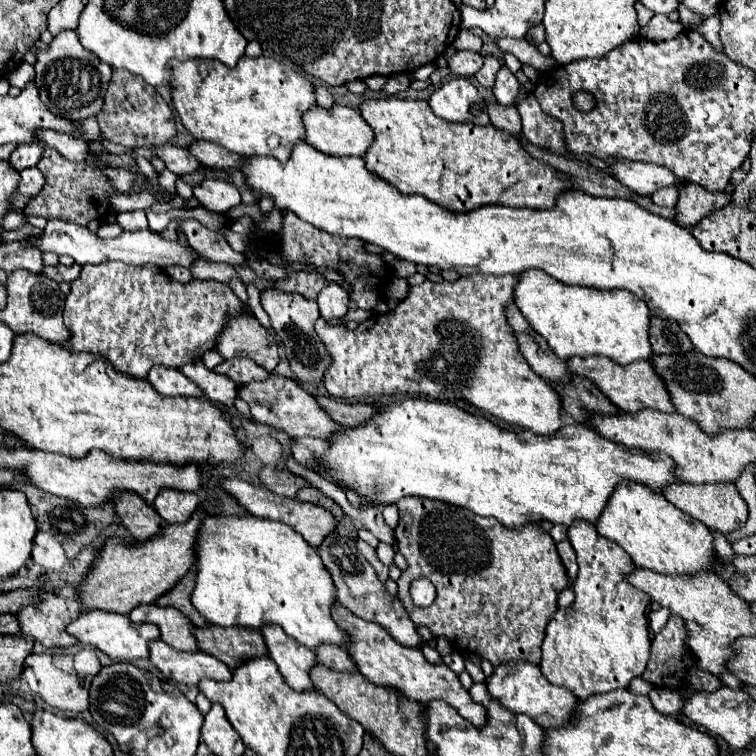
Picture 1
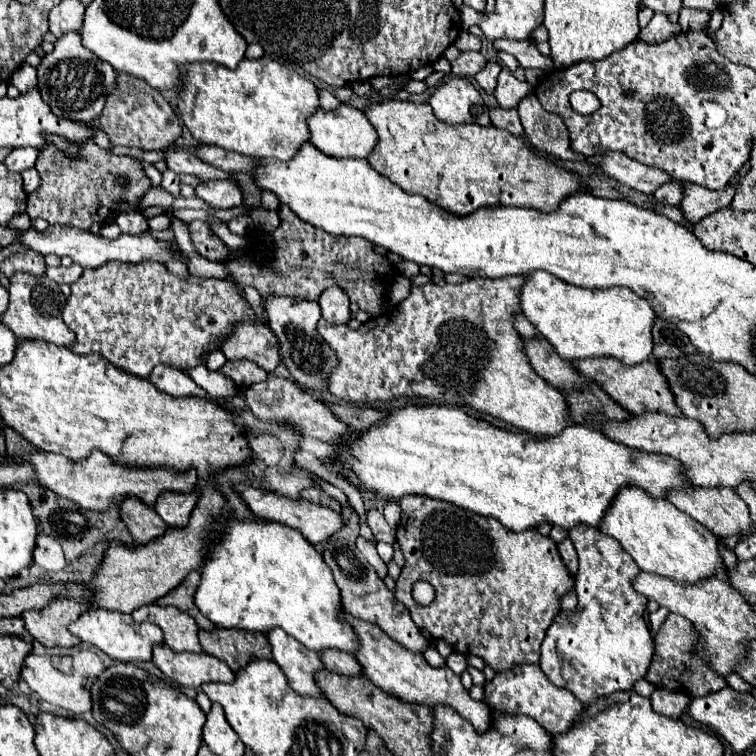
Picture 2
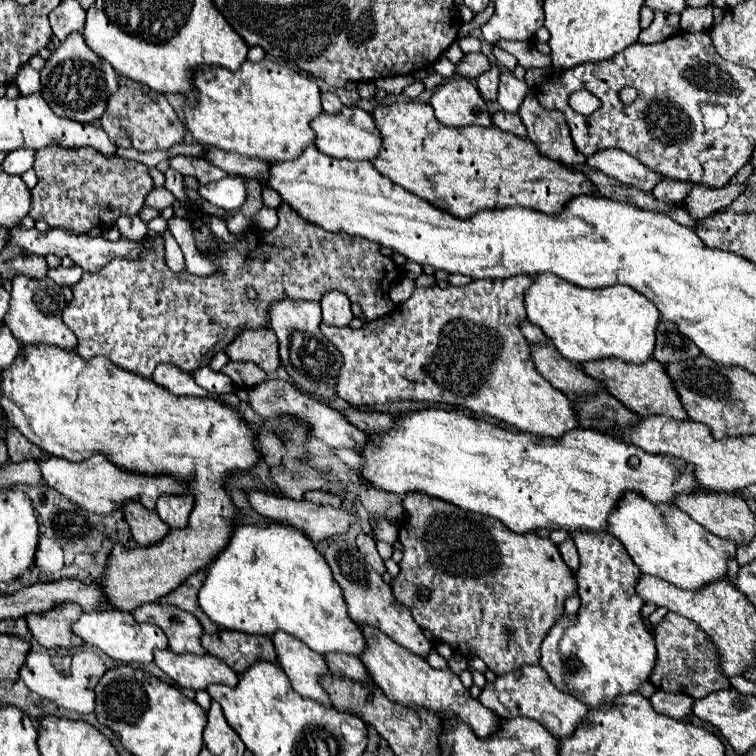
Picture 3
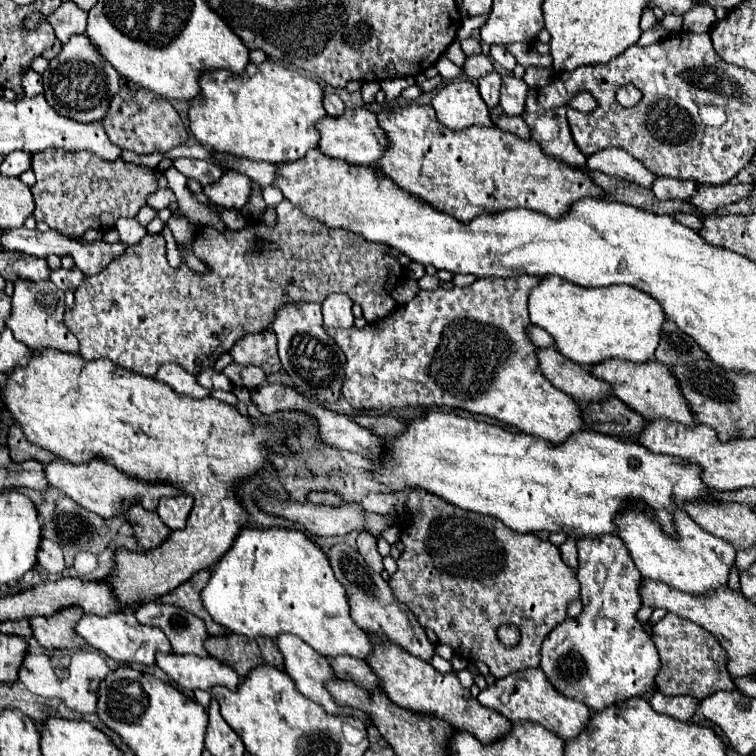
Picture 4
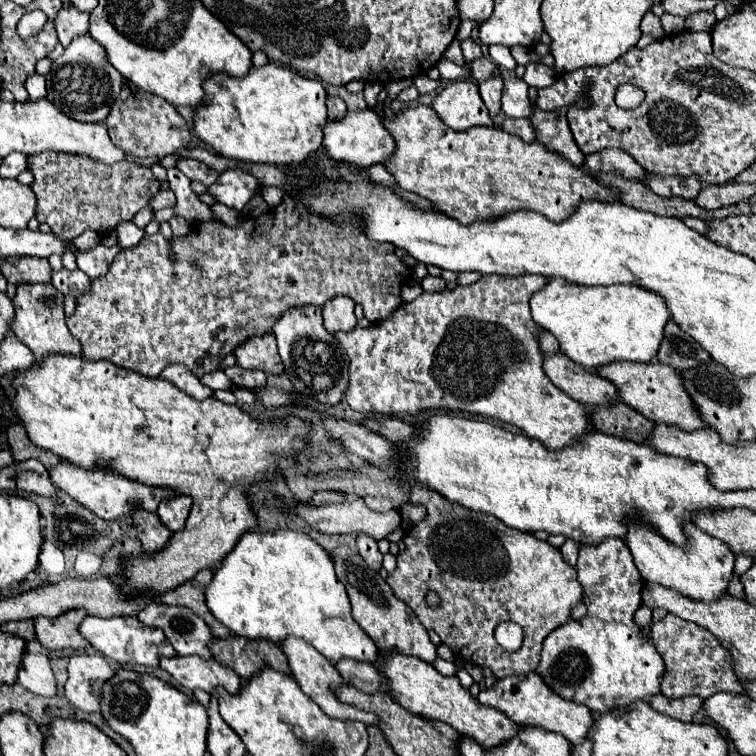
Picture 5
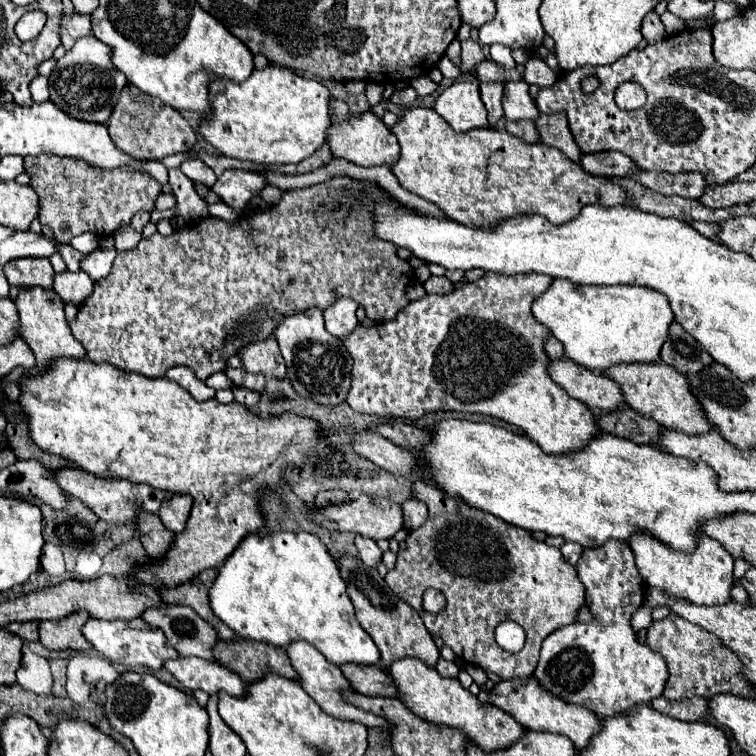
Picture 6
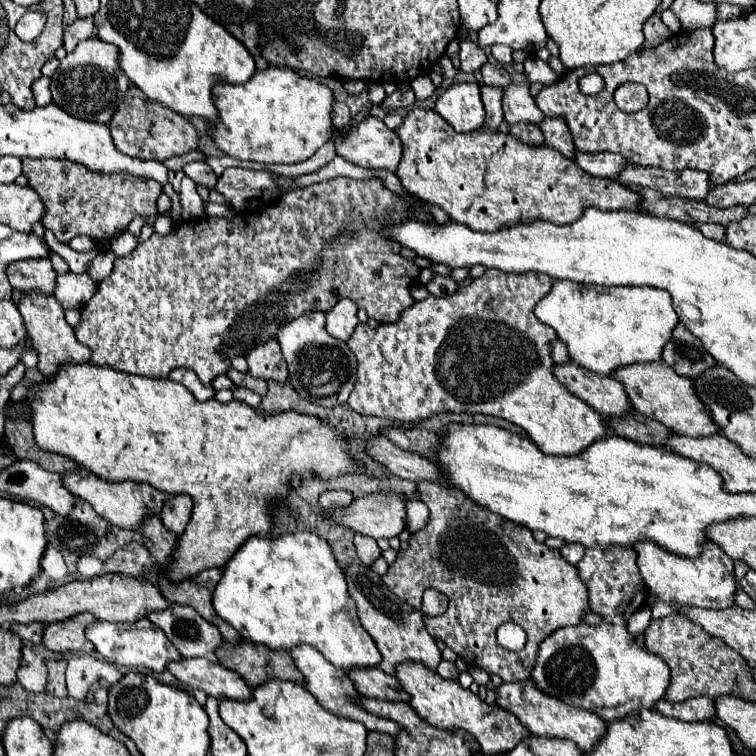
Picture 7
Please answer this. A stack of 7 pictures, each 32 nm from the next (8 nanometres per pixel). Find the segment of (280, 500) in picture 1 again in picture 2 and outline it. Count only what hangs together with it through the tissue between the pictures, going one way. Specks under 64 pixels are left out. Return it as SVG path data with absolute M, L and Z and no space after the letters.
M238 484L236 490L242 494L242 498L246 500L246 504L250 506L250 510L260 516L260 518L266 518L266 520L272 520L272 522L280 522L280 524L286 524L290 528L296 528L298 532L302 532L302 536L310 542L310 544L320 544L324 540L328 540L332 534L340 532L344 526L346 526L346 520L344 520L344 514L342 512L336 512L328 506L320 506L320 504L312 504L312 502L306 502L306 500L292 500L292 498L284 498L276 492L268 492L268 490L260 490L260 488L252 488L252 486L244 486L244 484Z

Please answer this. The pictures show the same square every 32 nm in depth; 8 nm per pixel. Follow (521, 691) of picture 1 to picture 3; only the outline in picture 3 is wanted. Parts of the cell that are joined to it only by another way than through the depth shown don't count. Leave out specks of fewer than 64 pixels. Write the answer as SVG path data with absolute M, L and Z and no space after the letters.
M524 666L516 672L508 672L504 676L498 676L492 684L486 684L478 698L486 708L494 710L502 718L530 718L540 722L550 734L558 738L568 738L572 732L584 722L588 708L576 700L574 696L560 692L548 676L542 672L540 666Z

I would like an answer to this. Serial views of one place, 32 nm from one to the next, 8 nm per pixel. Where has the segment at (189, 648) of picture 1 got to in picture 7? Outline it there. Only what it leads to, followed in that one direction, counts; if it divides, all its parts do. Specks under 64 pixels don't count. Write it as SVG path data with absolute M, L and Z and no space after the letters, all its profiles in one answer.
M172 604L164 612L148 614L148 620L164 630L168 640L184 658L208 658L214 664L218 662L216 648L220 648L220 644L224 642L222 634L194 608Z

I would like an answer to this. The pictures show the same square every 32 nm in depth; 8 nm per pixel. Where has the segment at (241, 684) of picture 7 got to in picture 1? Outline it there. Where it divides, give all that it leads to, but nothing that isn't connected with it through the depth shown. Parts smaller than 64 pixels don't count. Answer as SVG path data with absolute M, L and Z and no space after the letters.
M156 640L150 644L150 662L168 678L178 684L198 686L200 680L232 680L232 670L218 658L206 652L178 652Z

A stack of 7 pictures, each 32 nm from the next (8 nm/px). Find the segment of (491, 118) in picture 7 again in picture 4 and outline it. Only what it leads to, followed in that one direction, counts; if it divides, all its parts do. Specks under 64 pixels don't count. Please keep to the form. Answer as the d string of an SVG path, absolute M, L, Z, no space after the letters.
M492 72L486 78L478 80L478 90L482 94L482 100L490 110L498 108L500 104L500 84L502 84L502 76L498 72Z

